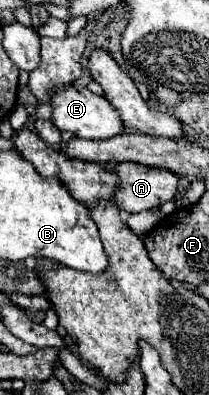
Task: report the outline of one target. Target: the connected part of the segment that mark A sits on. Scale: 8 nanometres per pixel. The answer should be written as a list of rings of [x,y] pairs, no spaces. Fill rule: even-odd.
[[[117,163],[113,171],[119,177],[113,199],[127,213],[141,213],[171,201],[179,183],[179,177],[171,171],[139,163]]]

